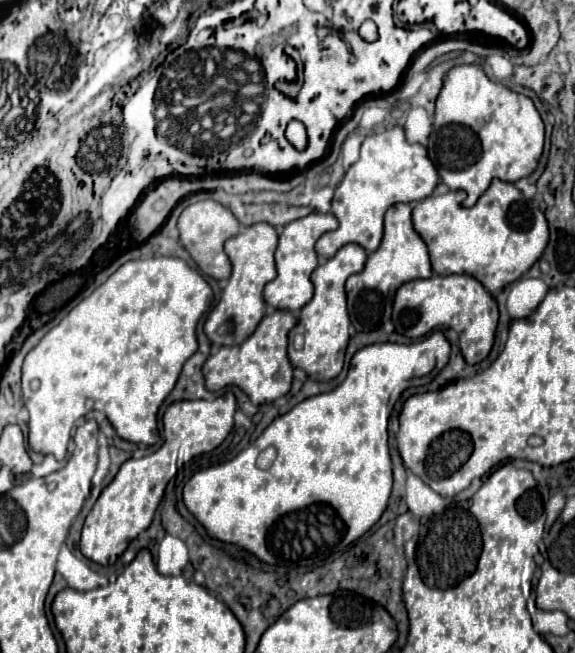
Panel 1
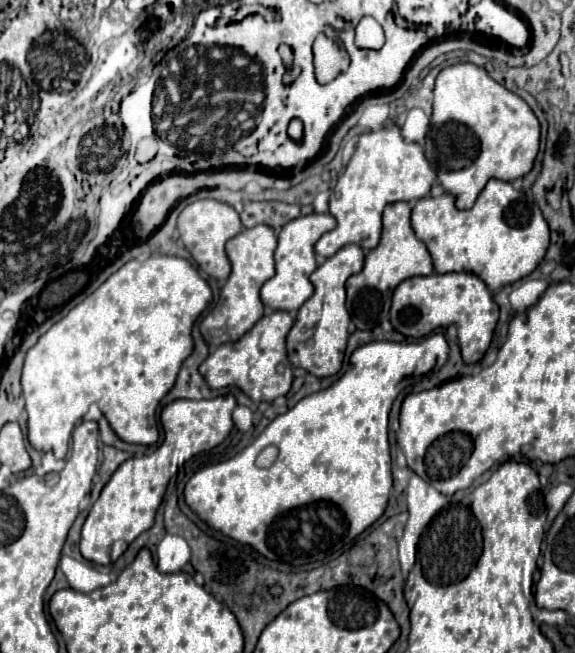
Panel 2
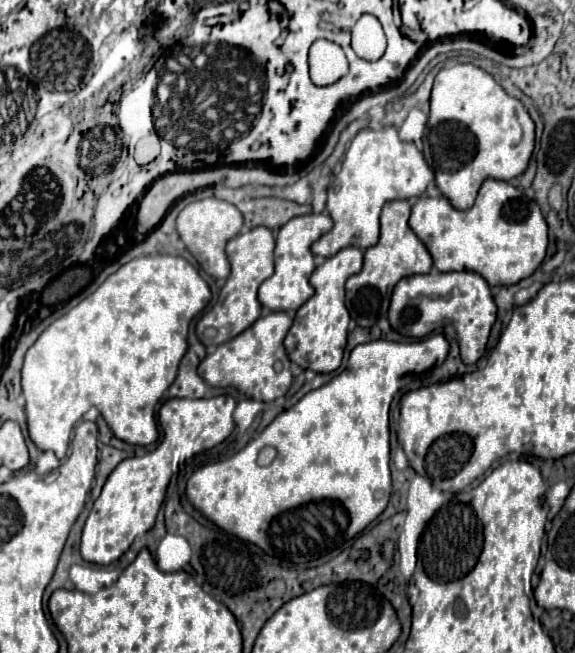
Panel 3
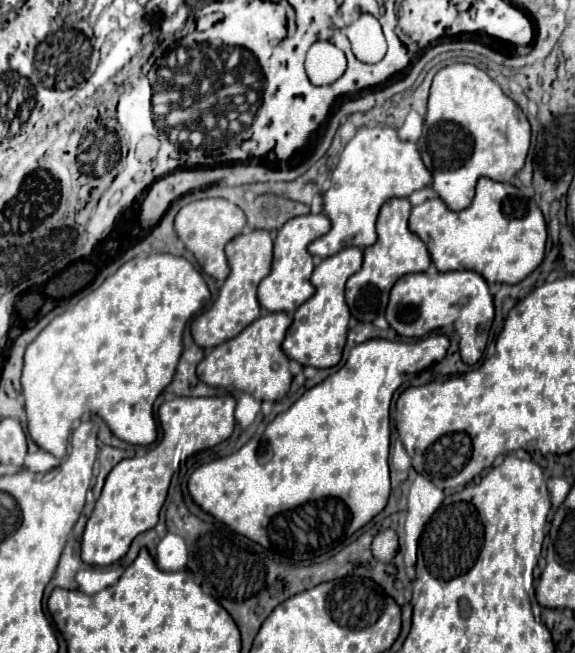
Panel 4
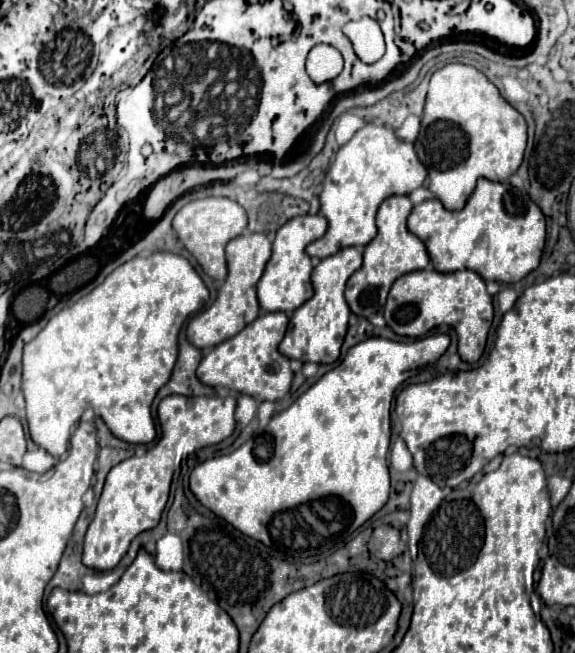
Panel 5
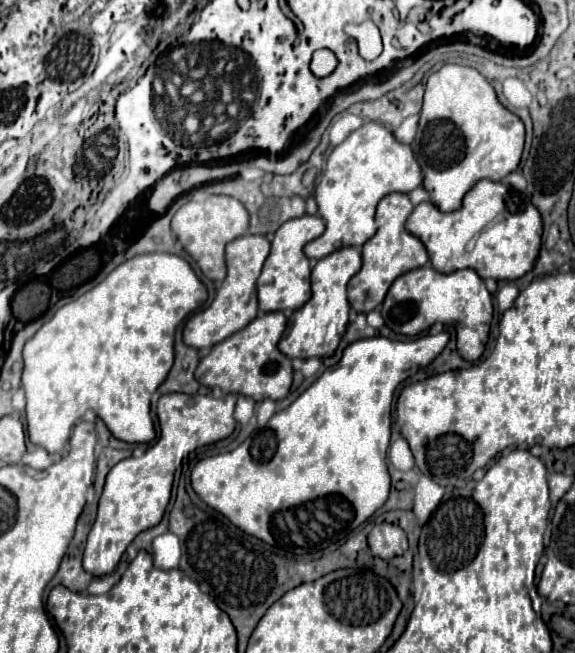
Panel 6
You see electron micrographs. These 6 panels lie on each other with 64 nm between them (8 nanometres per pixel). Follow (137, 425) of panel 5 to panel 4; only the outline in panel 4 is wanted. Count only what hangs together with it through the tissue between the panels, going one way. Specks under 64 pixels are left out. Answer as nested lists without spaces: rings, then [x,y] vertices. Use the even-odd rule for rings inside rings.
[[[150,254],[146,258],[132,258],[128,260],[124,266],[120,266],[112,276],[108,276],[100,288],[96,288],[94,292],[90,292],[88,296],[84,296],[72,310],[66,310],[64,314],[56,316],[40,334],[34,342],[28,344],[26,354],[24,354],[24,370],[22,370],[22,394],[26,398],[26,414],[28,414],[28,434],[30,438],[46,452],[54,454],[56,458],[64,458],[66,448],[68,448],[68,440],[70,440],[70,430],[74,420],[80,420],[82,414],[86,412],[94,412],[98,414],[108,428],[112,430],[114,436],[118,436],[124,442],[130,442],[132,445],[146,446],[152,444],[156,440],[156,422],[154,422],[154,414],[152,414],[152,404],[158,398],[158,394],[170,384],[180,352],[182,352],[182,332],[186,322],[192,318],[192,314],[200,312],[202,306],[210,300],[210,290],[204,282],[204,278],[200,276],[200,272],[182,256],[174,256],[174,254]]]

